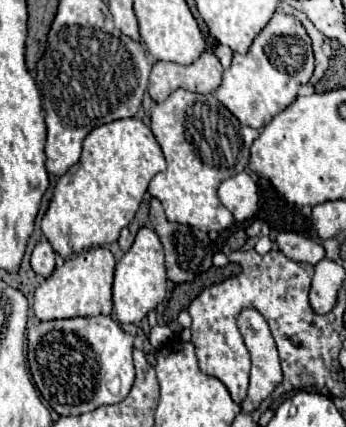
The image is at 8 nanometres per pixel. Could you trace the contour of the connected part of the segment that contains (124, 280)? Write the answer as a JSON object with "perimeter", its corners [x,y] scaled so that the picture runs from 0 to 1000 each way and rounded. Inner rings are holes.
{"perimeter":[[[408,532],[390,550],[390,569],[379,583],[338,611],[332,625],[332,663],[327,663],[327,714],[332,742],[344,756],[390,756],[402,761],[408,747],[448,724],[483,686],[483,649],[477,649],[477,611],[471,611],[471,574],[448,550],[448,536]]]}

